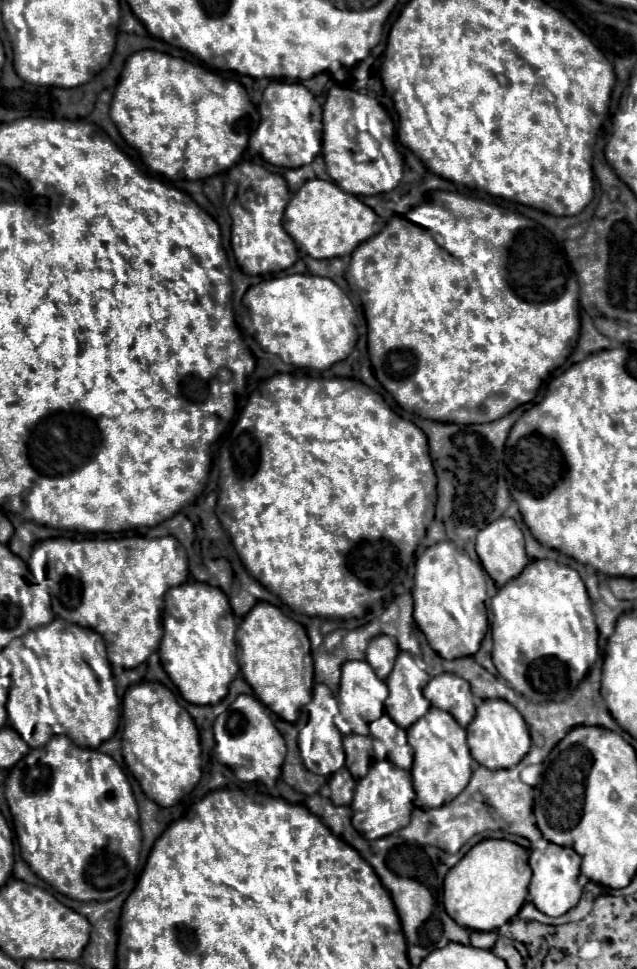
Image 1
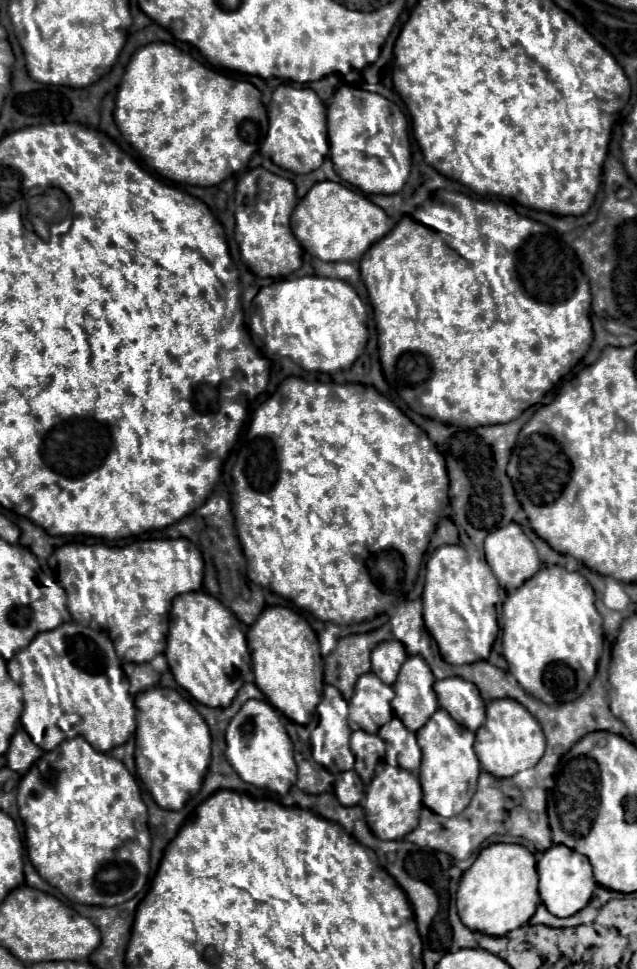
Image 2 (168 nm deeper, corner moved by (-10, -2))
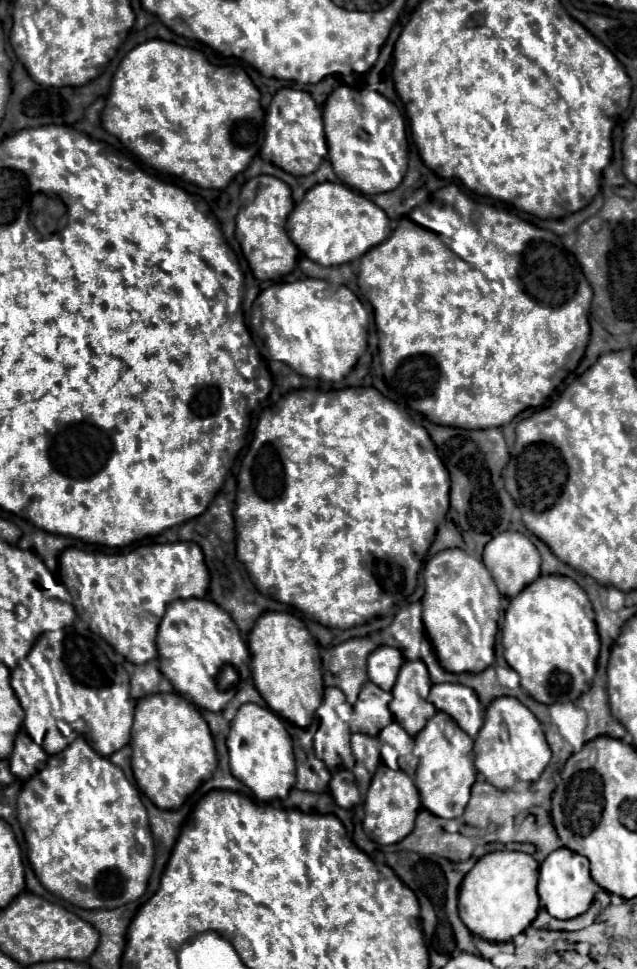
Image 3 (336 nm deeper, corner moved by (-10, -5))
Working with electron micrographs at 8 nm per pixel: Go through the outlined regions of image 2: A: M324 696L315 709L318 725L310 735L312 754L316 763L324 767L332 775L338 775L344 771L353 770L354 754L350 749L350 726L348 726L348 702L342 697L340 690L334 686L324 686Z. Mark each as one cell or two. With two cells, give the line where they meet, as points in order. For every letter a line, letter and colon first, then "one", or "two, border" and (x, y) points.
A: one

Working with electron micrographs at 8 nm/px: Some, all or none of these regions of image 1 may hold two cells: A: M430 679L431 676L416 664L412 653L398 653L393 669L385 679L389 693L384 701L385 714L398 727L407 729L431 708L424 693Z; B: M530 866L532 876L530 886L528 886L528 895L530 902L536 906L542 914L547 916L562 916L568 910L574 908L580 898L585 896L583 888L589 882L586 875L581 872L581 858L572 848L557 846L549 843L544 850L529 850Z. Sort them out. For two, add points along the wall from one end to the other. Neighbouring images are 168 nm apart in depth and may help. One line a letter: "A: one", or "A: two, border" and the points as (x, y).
A: one
B: one

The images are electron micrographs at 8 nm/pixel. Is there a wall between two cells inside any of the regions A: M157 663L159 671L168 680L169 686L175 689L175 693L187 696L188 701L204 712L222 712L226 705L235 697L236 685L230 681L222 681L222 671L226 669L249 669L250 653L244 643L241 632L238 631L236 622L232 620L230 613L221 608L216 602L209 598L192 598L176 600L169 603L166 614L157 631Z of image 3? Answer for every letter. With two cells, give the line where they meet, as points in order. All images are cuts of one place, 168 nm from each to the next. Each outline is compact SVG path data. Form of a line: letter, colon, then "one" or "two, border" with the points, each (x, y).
A: one

